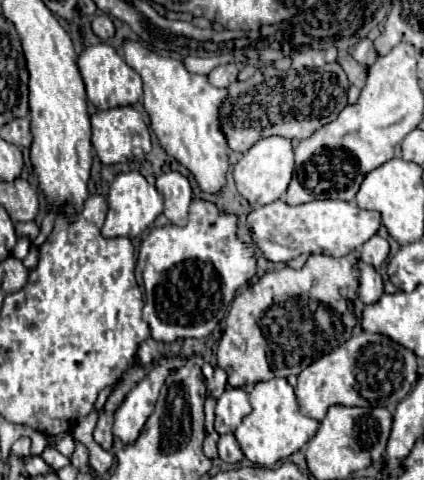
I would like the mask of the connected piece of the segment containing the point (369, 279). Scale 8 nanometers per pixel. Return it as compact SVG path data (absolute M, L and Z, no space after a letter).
M358 260L356 262L356 268L360 272L360 286L356 290L358 300L362 300L364 304L376 302L384 294L384 286L382 286L380 272L376 272L374 266L366 264L364 260Z

